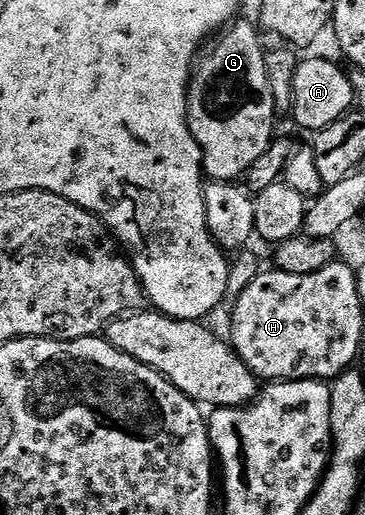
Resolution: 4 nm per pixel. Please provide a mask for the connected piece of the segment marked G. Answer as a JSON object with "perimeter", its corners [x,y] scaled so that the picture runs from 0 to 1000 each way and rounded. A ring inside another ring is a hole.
{"perimeter":[[[619,54],[586,87],[537,113],[518,151],[518,260],[551,289],[559,342],[619,355],[668,346],[753,272],[732,105],[715,97],[701,54],[638,54]]]}

